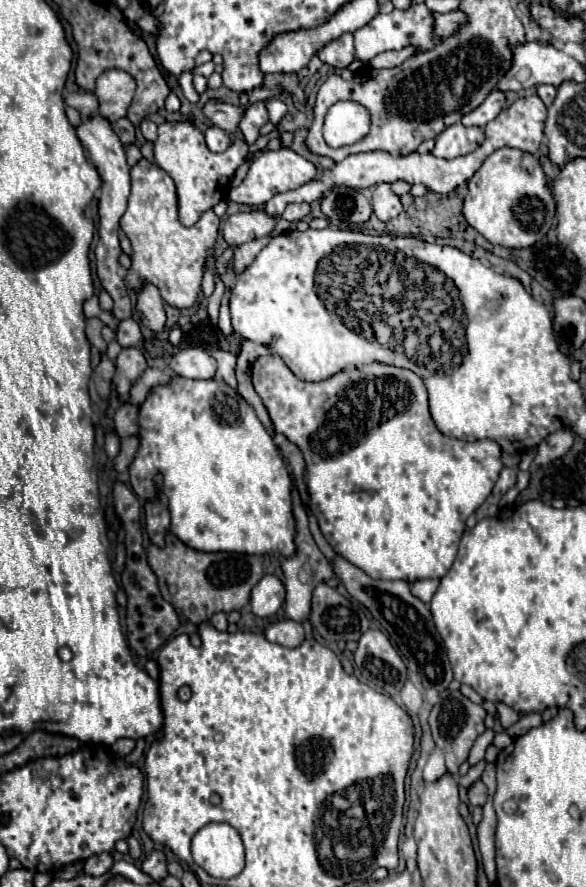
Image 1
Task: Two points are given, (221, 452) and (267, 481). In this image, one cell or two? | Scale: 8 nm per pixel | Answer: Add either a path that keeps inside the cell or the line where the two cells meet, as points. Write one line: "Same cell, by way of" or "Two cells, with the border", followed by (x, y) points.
Same cell, by way of (244, 464)

